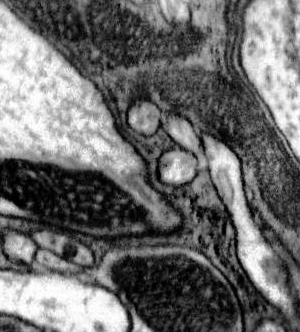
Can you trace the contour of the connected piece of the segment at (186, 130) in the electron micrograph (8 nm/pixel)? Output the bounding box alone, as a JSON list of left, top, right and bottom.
[167,114,203,156]

